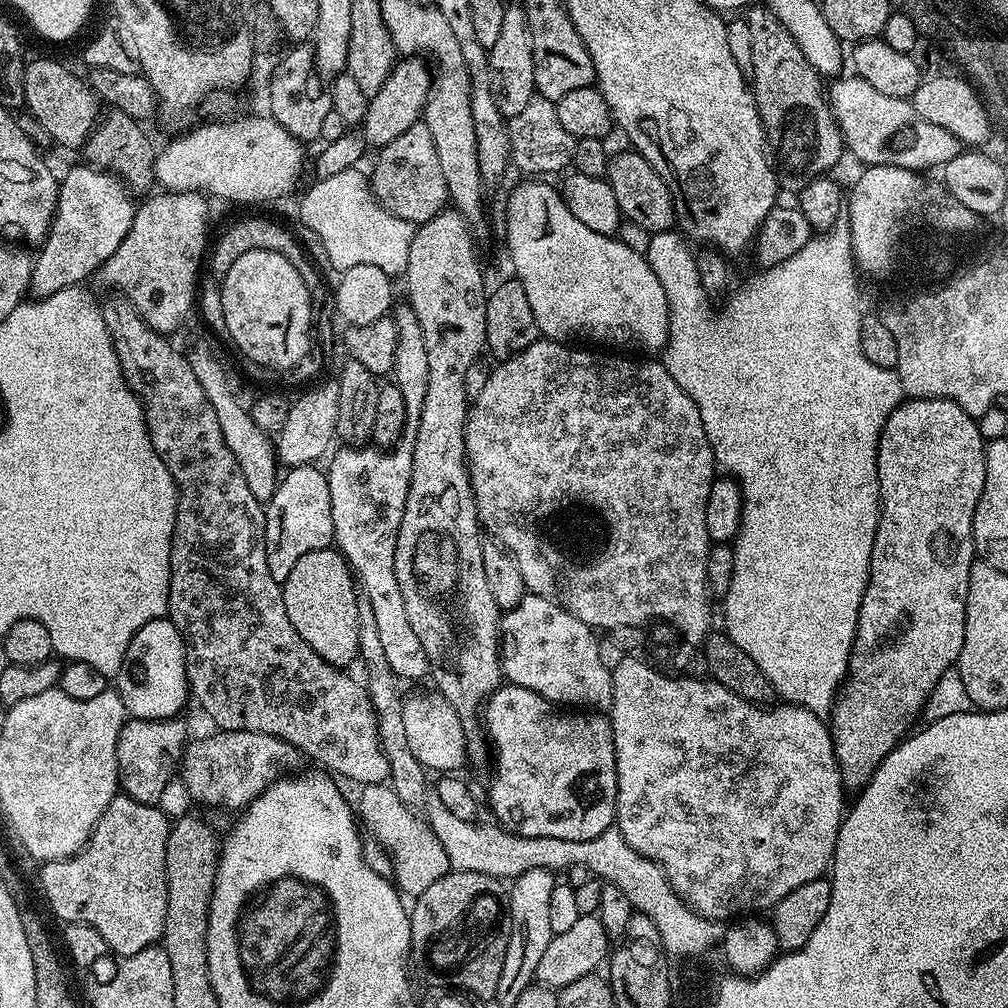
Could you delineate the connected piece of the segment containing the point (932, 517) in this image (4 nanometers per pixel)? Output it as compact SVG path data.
M941 396L914 400L905 399L886 418L886 426L880 431L878 442L878 482L880 483L880 521L874 538L872 561L868 571L868 585L862 594L862 606L858 610L858 626L856 637L852 643L852 653L848 659L848 674L836 694L836 701L832 704L830 713L830 731L836 761L840 767L840 774L844 779L845 789L859 790L868 783L872 771L900 744L900 741L909 735L912 723L921 719L924 703L938 686L942 674L959 661L964 631L966 630L966 594L970 586L970 570L974 563L974 549L970 526L974 522L974 510L978 506L978 498L982 494L982 486L986 482L986 458L984 450L986 442L980 433L977 417L966 414L958 402L950 402Z

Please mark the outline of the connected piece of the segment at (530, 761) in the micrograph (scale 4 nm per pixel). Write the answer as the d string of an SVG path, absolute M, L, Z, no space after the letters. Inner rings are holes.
M501 683L488 697L482 709L482 728L490 741L491 751L496 756L496 769L492 772L492 785L488 788L488 804L492 807L495 823L514 836L526 838L566 838L567 840L589 840L598 838L616 819L616 747L612 733L612 721L607 715L596 710L561 710L546 698L534 694L517 684Z

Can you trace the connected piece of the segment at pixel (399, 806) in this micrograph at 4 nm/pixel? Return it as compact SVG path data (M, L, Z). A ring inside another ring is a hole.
M387 783L383 784L365 784L359 789L360 808L358 804L358 816L361 821L368 823L371 839L377 844L383 846L384 851L388 853L389 860L392 861L391 879L394 881L397 889L405 897L415 898L422 894L432 883L438 882L450 870L450 858L446 858L446 850L442 850L442 842L438 842L434 830L428 825L423 815L417 814L406 802L398 798L398 794Z

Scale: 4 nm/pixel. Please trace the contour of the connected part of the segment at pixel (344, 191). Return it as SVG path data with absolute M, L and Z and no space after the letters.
M359 167L347 168L342 174L317 179L300 200L300 220L320 239L337 273L350 266L378 266L390 277L403 277L414 225L387 212L372 195L369 177L360 171Z

